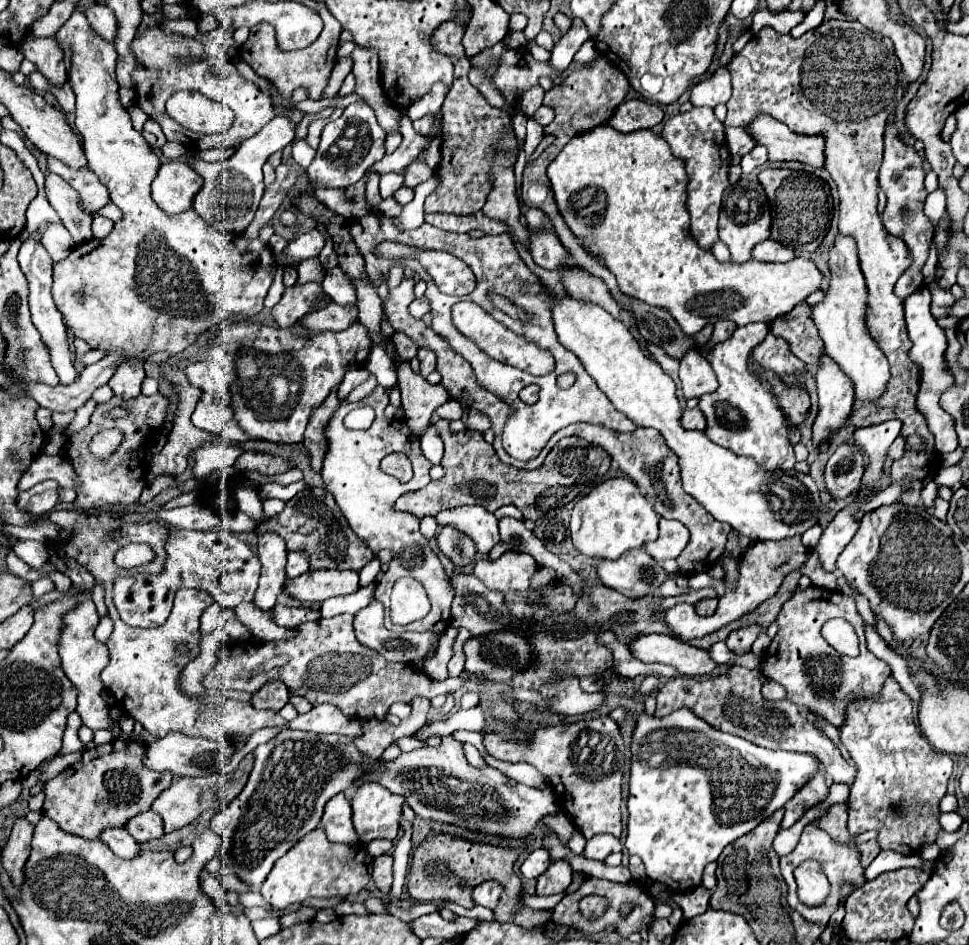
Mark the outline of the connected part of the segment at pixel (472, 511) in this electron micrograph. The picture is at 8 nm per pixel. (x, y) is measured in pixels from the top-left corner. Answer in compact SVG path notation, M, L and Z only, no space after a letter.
M481 506L451 508L445 512L439 512L435 520L441 528L451 526L451 528L457 528L459 532L465 532L477 544L477 550L483 554L487 554L499 542L497 520L489 510Z

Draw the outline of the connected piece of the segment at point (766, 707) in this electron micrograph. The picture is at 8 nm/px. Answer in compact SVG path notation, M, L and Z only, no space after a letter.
M739 664L731 666L727 670L727 676L725 674L709 678L677 676L659 688L655 716L669 716L669 712L675 712L677 708L689 708L709 726L727 734L741 736L767 750L791 750L791 752L813 754L825 766L825 772L833 782L843 782L847 786L853 786L857 774L855 764L845 762L839 748L823 732L819 732L815 724L811 724L805 716L801 716L797 704L789 700L781 700L775 704L767 702L761 696L763 682L765 678L761 678L759 670L749 670Z

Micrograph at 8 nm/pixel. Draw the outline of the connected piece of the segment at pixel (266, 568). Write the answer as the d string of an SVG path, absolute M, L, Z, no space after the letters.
M277 534L259 536L259 562L261 580L253 604L261 610L271 610L285 582L285 562L287 562L285 542Z

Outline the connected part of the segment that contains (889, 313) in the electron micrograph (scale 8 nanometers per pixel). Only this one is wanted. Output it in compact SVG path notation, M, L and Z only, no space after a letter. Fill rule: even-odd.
M825 20L815 30L809 30L801 38L793 38L791 34L779 34L773 28L763 28L759 34L755 34L747 46L731 58L727 64L731 78L733 78L733 96L727 102L727 118L725 126L745 126L755 114L765 112L773 118L787 124L793 132L805 134L805 136L817 136L821 132L825 136L825 170L831 174L831 178L839 186L839 198L841 198L841 218L839 218L839 234L851 236L857 244L857 256L859 266L865 276L867 288L869 288L869 302L867 302L867 326L871 336L879 342L881 350L885 352L889 364L891 364L891 380L889 388L877 402L855 402L851 412L851 424L857 426L857 422L869 422L869 424L881 424L887 420L901 420L903 430L901 436L907 438L911 434L921 436L925 444L925 452L937 452L934 446L934 436L929 432L923 416L915 410L915 394L919 390L919 368L909 358L911 342L905 332L905 314L903 314L903 300L895 296L893 286L897 278L909 268L911 256L905 248L903 240L897 240L889 236L881 224L881 218L877 216L877 192L879 192L878 172L883 158L883 132L889 120L889 114L895 110L897 102L903 96L903 72L901 64L895 56L893 42L877 32L871 32L867 28L861 28L857 22L841 22L841 20ZM823 42L823 48L811 50L815 44Z

